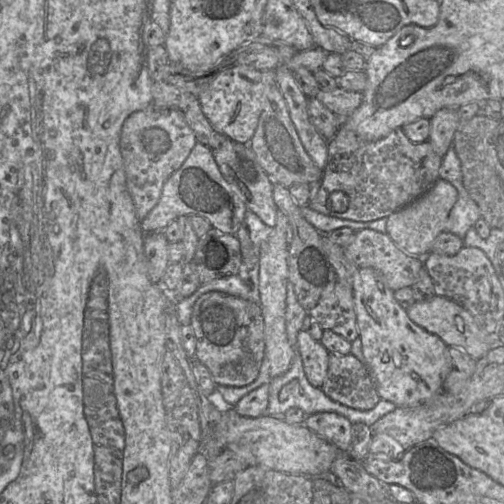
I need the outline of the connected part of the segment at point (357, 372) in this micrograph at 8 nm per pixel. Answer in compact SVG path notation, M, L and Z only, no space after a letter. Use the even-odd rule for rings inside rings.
M330 353L323 392L332 400L358 410L371 410L381 400L366 364L349 353Z

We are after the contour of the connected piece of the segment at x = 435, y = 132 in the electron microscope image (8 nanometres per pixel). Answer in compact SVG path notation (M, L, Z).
M442 108L429 121L430 135L428 141L442 162L443 157L452 148L454 134L460 122L457 109Z

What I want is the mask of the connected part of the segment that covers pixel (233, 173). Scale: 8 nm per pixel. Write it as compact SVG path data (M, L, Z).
M226 138L212 152L225 179L230 185L237 186L241 191L246 208L255 213L267 226L276 226L278 209L273 199L274 184L257 162L256 156L248 144Z

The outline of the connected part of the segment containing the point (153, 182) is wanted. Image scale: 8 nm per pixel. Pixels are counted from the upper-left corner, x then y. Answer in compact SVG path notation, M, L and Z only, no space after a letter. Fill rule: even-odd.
M154 102L132 113L124 121L120 149L127 188L140 220L157 205L165 181L181 167L197 142L193 130L180 111L161 107Z

